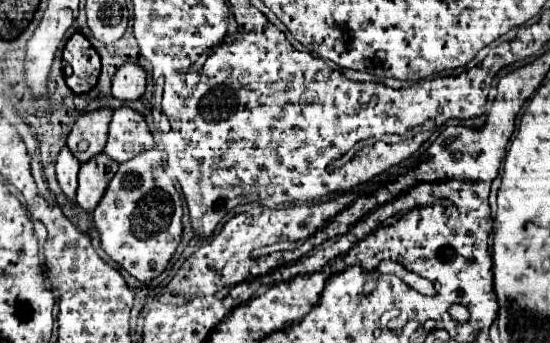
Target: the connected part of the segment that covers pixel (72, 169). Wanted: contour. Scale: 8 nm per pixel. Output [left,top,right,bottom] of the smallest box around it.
[56,148,80,200]

